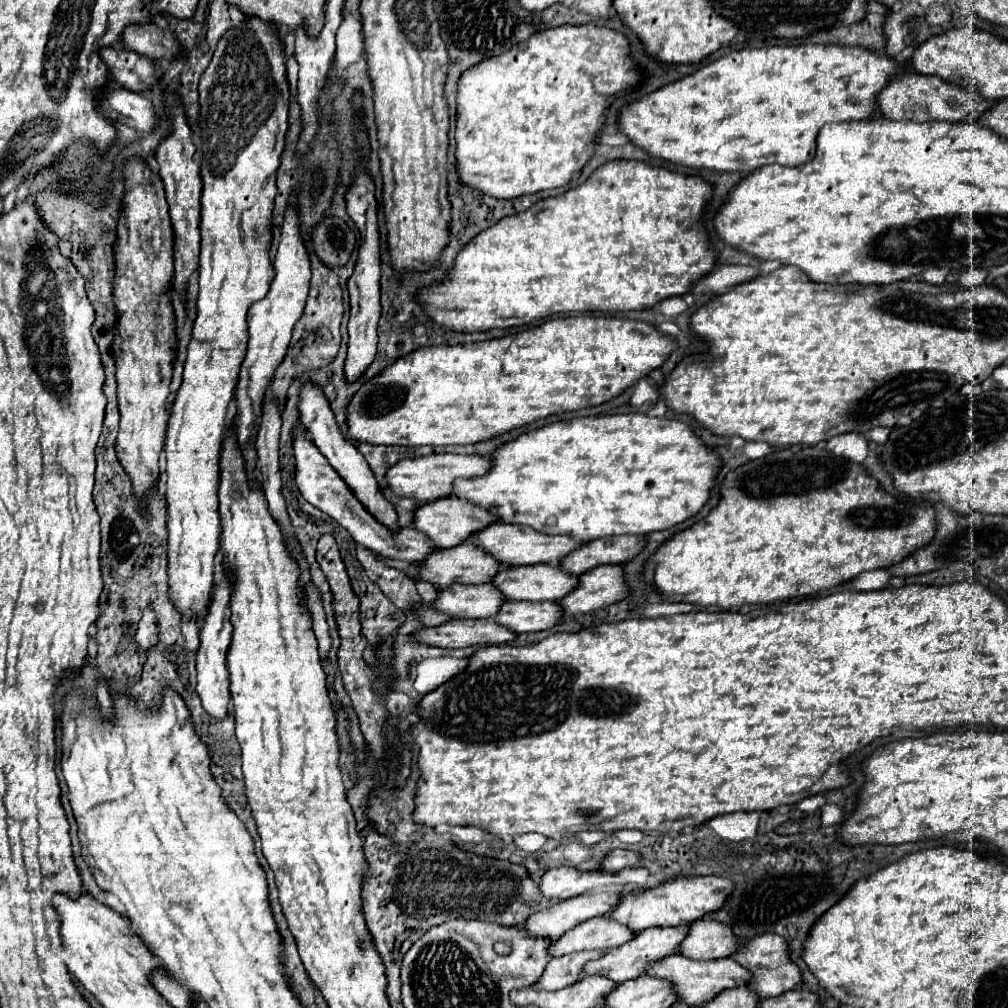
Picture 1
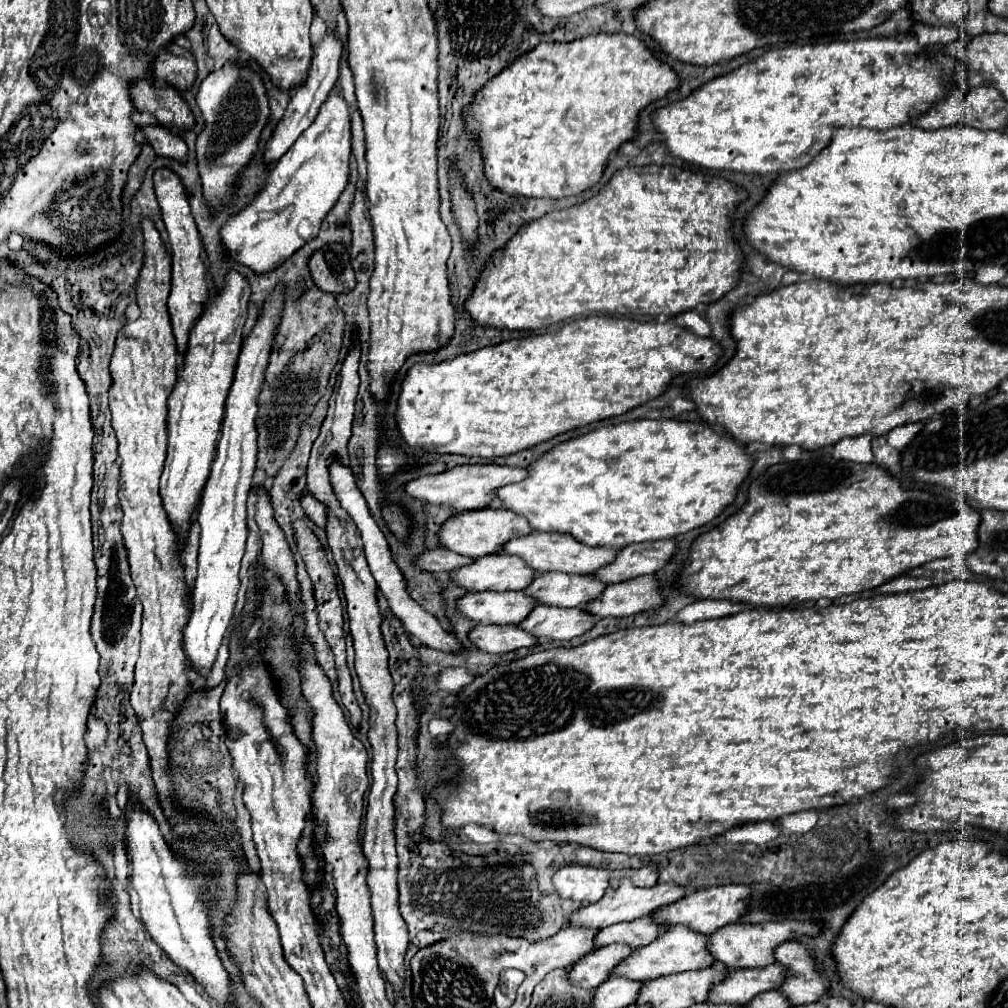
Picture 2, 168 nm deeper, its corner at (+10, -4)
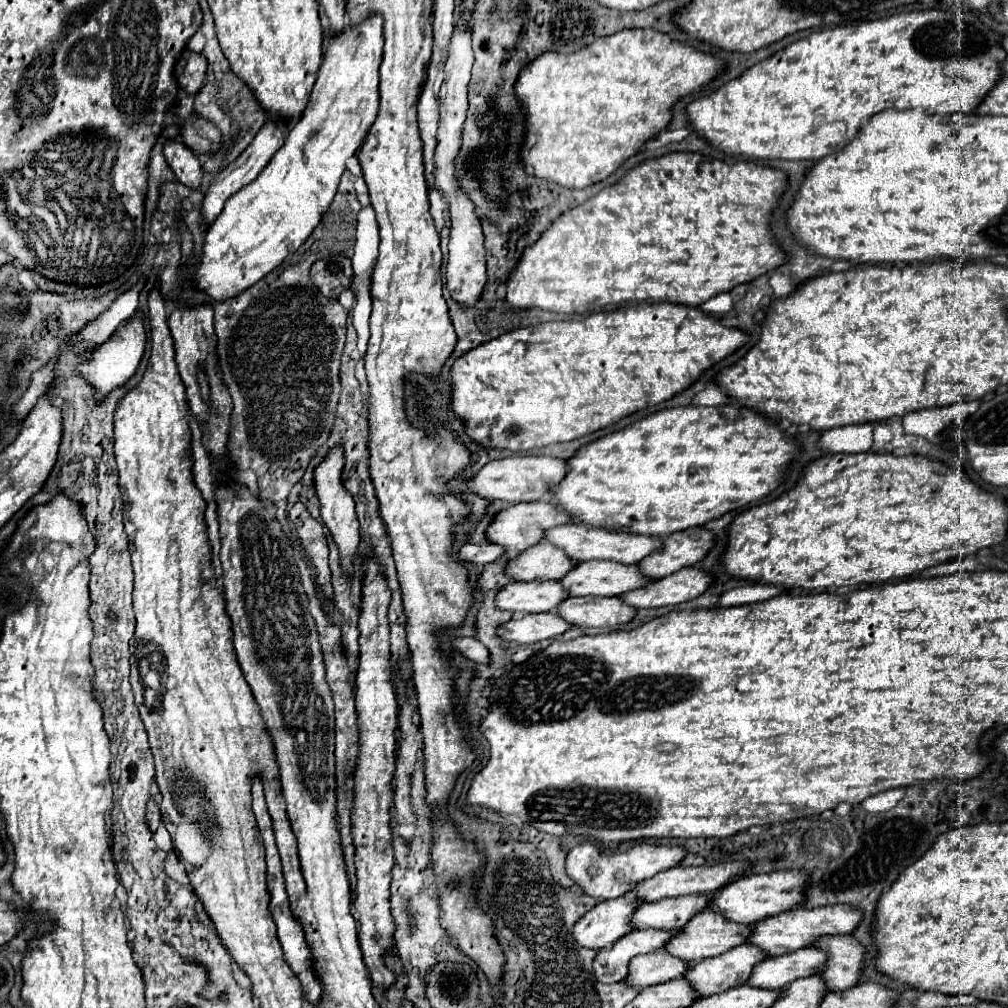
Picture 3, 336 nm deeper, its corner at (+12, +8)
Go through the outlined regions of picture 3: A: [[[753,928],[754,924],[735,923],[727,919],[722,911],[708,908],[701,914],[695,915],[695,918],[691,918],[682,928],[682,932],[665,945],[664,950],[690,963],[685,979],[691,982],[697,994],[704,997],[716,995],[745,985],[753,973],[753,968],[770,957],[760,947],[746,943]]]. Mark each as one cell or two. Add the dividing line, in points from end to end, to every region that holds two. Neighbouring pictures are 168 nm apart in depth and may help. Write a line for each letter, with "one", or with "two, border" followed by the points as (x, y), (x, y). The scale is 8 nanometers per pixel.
A: two, border (745, 943), (730, 948), (716, 956), (703, 958), (690, 965)

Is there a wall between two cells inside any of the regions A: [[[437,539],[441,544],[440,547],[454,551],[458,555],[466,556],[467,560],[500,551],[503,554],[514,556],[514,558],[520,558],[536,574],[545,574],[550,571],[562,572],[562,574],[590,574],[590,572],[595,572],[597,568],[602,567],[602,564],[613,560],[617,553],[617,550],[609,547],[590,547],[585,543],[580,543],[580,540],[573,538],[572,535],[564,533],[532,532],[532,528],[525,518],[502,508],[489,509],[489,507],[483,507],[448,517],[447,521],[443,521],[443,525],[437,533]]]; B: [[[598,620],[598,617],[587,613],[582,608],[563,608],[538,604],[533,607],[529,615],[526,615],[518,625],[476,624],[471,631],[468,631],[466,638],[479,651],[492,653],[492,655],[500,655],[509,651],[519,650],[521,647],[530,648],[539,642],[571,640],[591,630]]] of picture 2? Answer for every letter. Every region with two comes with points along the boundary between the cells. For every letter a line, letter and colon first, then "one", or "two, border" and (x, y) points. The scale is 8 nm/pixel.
A: two, border (531, 532), (508, 539), (499, 550)
B: two, border (518, 626), (521, 626), (539, 641)

